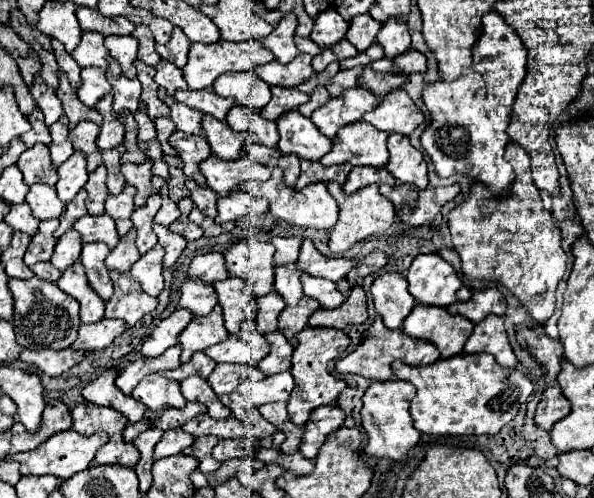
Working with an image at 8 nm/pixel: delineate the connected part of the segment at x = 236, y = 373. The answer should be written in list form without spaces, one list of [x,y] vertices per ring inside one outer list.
[[[217,364],[207,382],[215,390],[217,396],[225,392],[233,392],[239,388],[239,384],[249,376],[249,366],[243,364]]]

